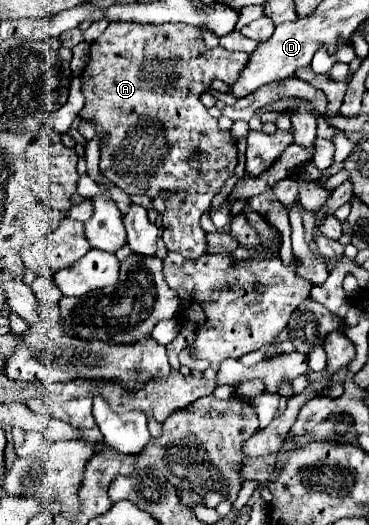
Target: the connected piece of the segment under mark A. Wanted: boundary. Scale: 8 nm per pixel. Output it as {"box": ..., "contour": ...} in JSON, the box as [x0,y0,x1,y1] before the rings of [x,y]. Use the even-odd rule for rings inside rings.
{"box":[79,22,249,258],"contour":[[[111,22],[107,26],[107,30],[91,44],[91,56],[89,56],[89,62],[85,66],[85,70],[81,72],[81,90],[83,90],[83,96],[85,96],[85,106],[83,110],[79,112],[81,118],[91,118],[95,122],[95,128],[97,128],[97,134],[101,136],[101,162],[99,162],[99,168],[103,172],[105,178],[109,178],[115,186],[119,186],[123,192],[127,194],[145,194],[145,196],[155,196],[155,192],[159,190],[171,190],[171,192],[177,192],[177,196],[173,196],[173,200],[169,200],[169,204],[165,204],[165,212],[163,212],[163,240],[165,240],[165,246],[169,252],[177,252],[185,258],[199,258],[207,252],[207,238],[205,238],[205,232],[199,224],[199,218],[205,210],[209,210],[215,194],[225,186],[225,182],[231,178],[233,170],[235,170],[235,164],[237,164],[237,146],[231,142],[229,138],[229,132],[223,132],[219,130],[217,126],[217,118],[209,116],[207,114],[207,108],[201,104],[199,96],[201,92],[205,92],[205,88],[211,84],[211,80],[219,78],[223,80],[225,84],[233,84],[233,80],[237,80],[237,72],[241,72],[241,68],[245,66],[245,62],[249,60],[249,54],[245,52],[229,52],[221,46],[217,48],[207,48],[199,30],[191,24],[151,24],[151,30],[147,24],[129,24],[129,22]],[[193,150],[199,150],[203,156],[201,160],[191,160],[191,152]]]}

